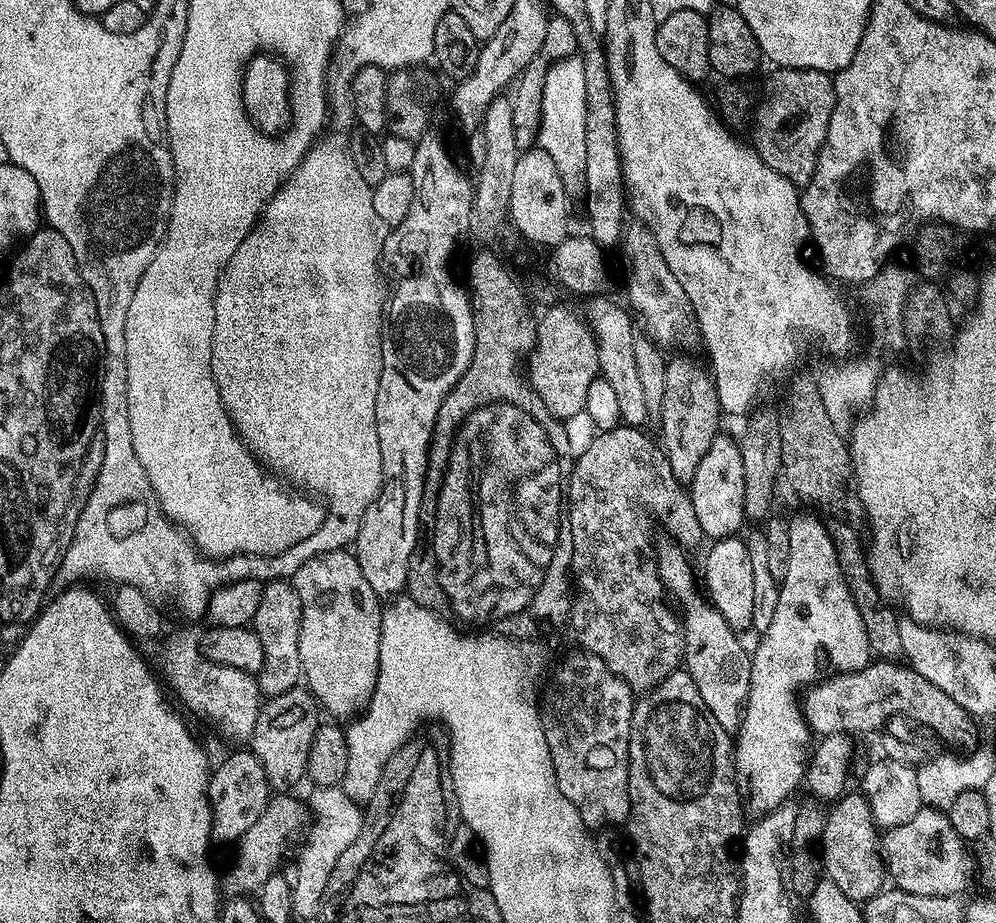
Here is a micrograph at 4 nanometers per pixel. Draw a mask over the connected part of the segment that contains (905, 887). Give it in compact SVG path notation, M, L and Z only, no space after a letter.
M931 806L921 807L910 822L902 822L902 826L887 829L882 836L882 851L884 853L884 867L891 883L904 892L913 892L923 896L951 896L955 897L972 880L974 860L970 855L970 848L958 830L950 826L950 818L940 810Z

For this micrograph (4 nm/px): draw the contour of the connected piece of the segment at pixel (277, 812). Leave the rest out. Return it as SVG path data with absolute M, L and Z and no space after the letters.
M280 794L266 806L266 810L258 818L258 822L254 822L254 826L250 826L250 830L246 830L246 834L242 834L239 840L235 841L236 857L227 865L226 871L222 876L222 892L225 897L232 898L232 890L240 890L242 888L242 898L249 897L248 888L251 893L255 893L258 888L259 878L267 878L277 871L276 868L280 864L280 855L284 852L284 847L288 844L288 832L292 832L304 820L304 812L291 800L291 795Z

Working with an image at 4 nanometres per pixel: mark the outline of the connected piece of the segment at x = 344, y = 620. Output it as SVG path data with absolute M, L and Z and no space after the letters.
M341 550L335 552L322 553L320 556L310 558L308 562L290 579L292 589L298 594L300 605L302 606L302 618L300 619L300 629L298 630L298 654L302 658L302 676L306 681L306 687L313 696L316 697L319 707L329 712L329 717L348 716L352 718L357 715L371 701L373 692L376 691L376 679L380 673L380 630L382 627L382 611L380 612L381 597L376 595L375 590L366 580L366 574L362 574L362 566L356 561L355 555L351 551Z

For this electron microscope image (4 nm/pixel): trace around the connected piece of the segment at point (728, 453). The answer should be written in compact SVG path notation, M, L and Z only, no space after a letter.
M717 434L714 442L710 442L710 450L702 454L702 462L698 462L698 474L690 485L692 509L696 515L696 528L712 536L718 541L724 536L737 535L744 524L746 513L746 461L741 445L727 434Z

